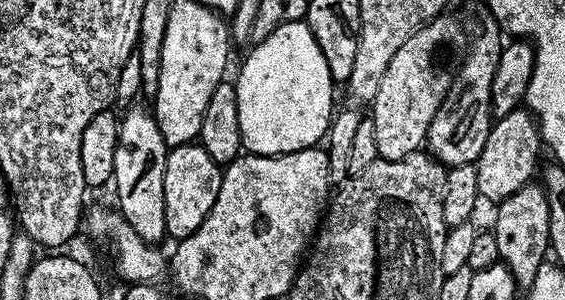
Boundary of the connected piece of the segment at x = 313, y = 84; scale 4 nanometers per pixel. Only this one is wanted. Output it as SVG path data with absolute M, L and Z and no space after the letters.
M307 20L278 27L274 35L255 42L248 51L240 74L234 77L241 146L259 157L313 148L327 134L334 116L334 82Z

